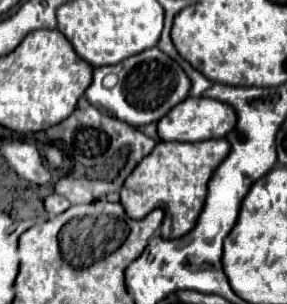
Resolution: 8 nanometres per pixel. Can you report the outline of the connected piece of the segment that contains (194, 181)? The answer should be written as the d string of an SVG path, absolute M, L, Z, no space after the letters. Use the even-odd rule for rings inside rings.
M223 138L207 140L207 142L157 142L153 152L147 154L135 166L131 176L127 176L127 180L123 182L123 188L119 192L119 202L123 204L127 216L137 218L137 220L147 216L155 208L163 208L165 220L161 224L161 238L181 238L195 226L195 222L203 210L203 204L205 204L207 182L209 182L211 174L215 172L215 168L225 160L227 154L229 154L229 144Z

